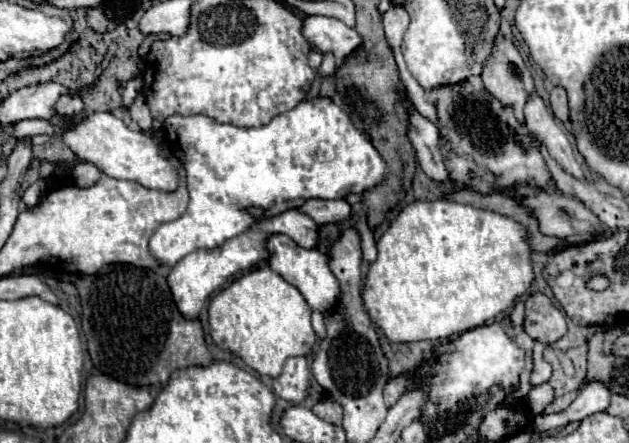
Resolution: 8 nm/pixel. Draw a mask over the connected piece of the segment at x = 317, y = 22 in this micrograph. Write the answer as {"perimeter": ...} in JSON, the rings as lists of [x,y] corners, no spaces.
{"perimeter":[[[306,17],[302,33],[318,51],[332,51],[338,63],[348,59],[348,55],[352,55],[352,51],[356,51],[356,47],[362,43],[360,35],[354,29],[332,17]]]}

